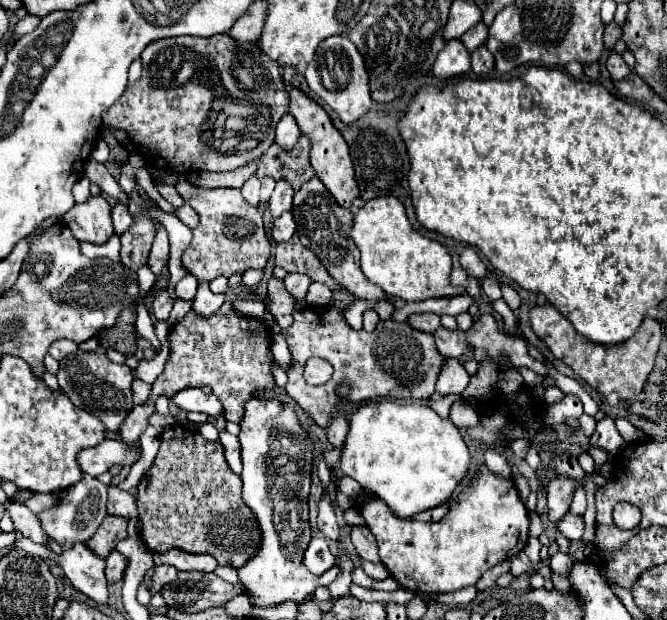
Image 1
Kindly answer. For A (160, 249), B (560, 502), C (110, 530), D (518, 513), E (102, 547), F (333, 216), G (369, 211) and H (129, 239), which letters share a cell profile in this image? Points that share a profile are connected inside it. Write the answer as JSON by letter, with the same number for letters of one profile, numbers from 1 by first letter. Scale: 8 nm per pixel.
{"A":1,"B":2,"C":3,"D":4,"E":3,"F":5,"G":6,"H":7}

